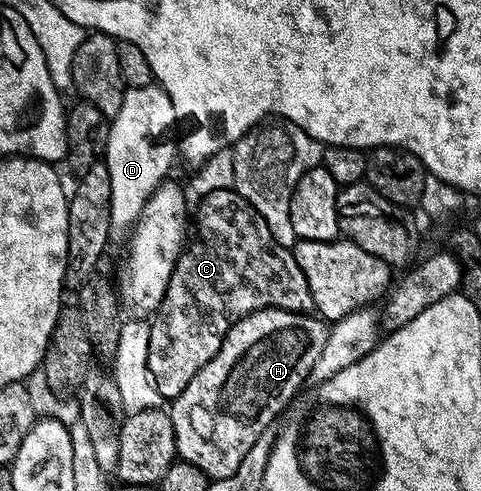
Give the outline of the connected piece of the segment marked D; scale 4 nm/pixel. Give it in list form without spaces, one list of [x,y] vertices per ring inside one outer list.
[[[153,83],[146,87],[125,88],[124,98],[122,99],[122,107],[118,107],[118,115],[114,115],[110,119],[108,126],[108,142],[106,143],[106,151],[102,158],[102,164],[108,168],[108,174],[110,175],[110,219],[112,220],[113,234],[119,235],[119,233],[127,234],[129,230],[135,226],[136,222],[140,220],[142,214],[144,214],[144,208],[149,199],[154,195],[154,191],[159,189],[161,185],[165,184],[168,172],[172,169],[172,160],[178,157],[178,145],[175,140],[171,141],[164,132],[171,127],[172,124],[177,124],[178,118],[174,111],[174,103],[170,103],[170,95],[166,95],[166,91],[161,89],[159,85]]]

